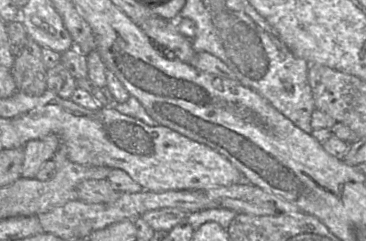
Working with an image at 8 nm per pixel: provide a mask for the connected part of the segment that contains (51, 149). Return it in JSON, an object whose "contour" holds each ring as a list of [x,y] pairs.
{"contour":[[[55,134],[28,141],[24,146],[24,160],[21,177],[33,179],[43,166],[52,159],[60,146],[60,139]]]}

